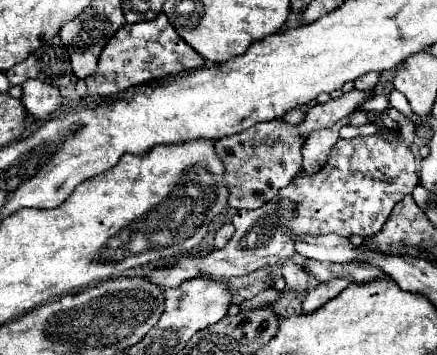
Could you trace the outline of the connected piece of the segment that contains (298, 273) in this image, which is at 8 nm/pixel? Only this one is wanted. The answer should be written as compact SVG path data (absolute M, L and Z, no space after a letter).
M286 261L282 265L282 277L286 279L286 285L292 291L306 291L308 289L310 275L302 269L302 265L296 265L292 261Z

